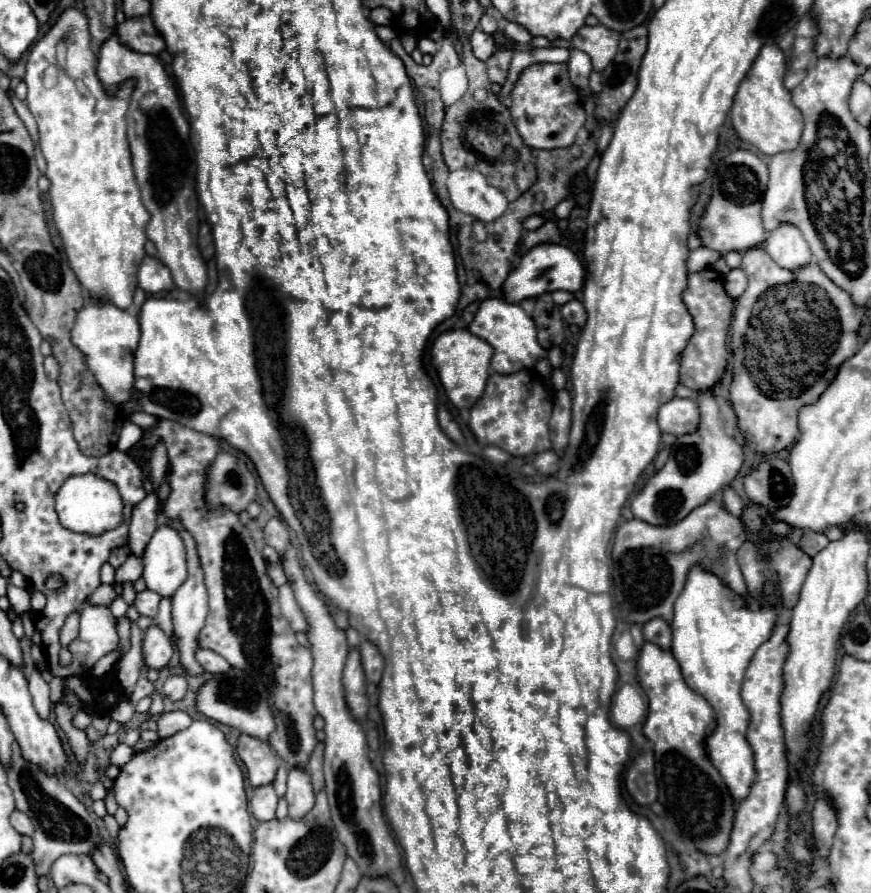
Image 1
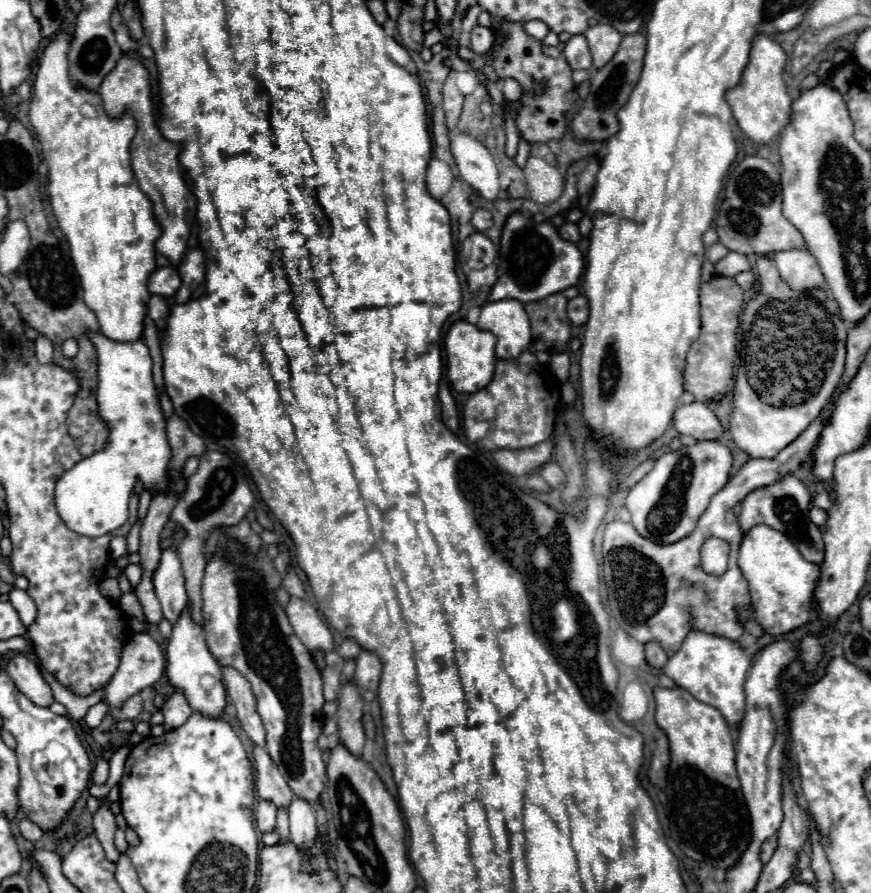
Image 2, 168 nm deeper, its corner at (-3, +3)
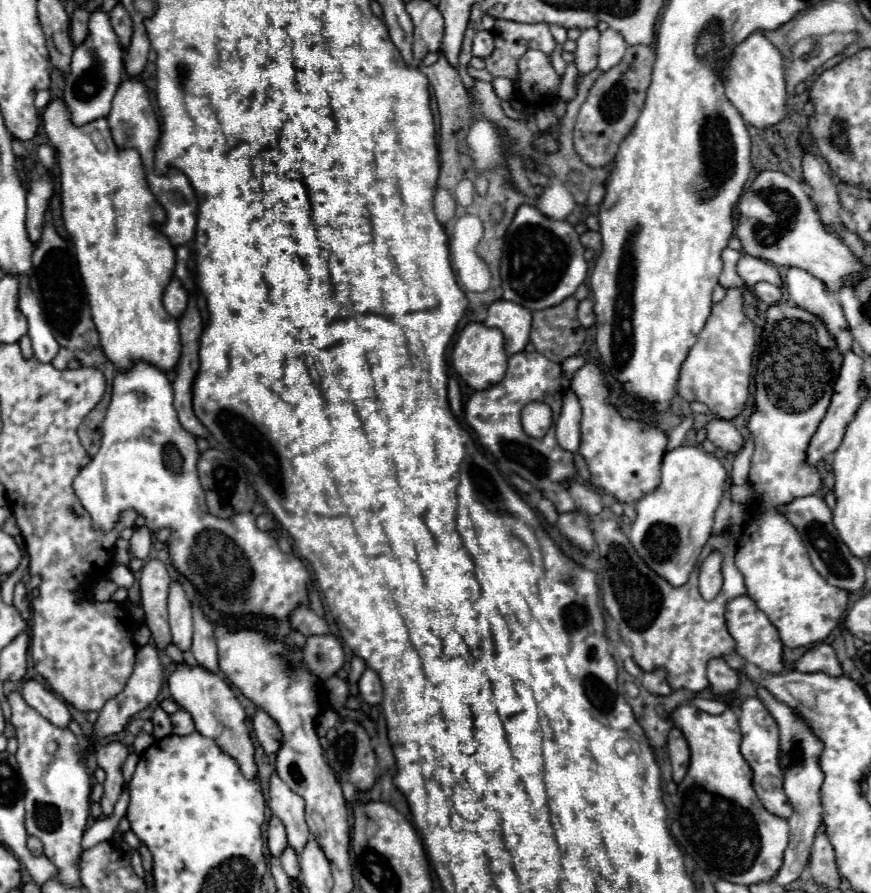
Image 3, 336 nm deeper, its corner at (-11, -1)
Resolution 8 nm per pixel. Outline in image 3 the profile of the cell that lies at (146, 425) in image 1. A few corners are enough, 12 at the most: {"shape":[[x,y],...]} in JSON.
{"shape":[[146,527],[135,528],[129,540],[131,558],[145,559],[153,545]]}

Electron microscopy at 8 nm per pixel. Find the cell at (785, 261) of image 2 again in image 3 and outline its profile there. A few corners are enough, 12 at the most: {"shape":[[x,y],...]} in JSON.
{"shape":[[788,270],[798,308],[824,322],[840,354],[852,346],[842,306],[818,278]]}

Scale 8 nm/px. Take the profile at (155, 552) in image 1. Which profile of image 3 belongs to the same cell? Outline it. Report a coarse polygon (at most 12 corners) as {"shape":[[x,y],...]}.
{"shape":[[172,582],[168,596],[172,644],[192,646],[192,606]]}

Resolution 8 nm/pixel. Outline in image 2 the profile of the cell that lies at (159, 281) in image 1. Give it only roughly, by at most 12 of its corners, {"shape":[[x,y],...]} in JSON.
{"shape":[[174,266],[156,268],[148,278],[150,294],[172,296],[182,280]]}

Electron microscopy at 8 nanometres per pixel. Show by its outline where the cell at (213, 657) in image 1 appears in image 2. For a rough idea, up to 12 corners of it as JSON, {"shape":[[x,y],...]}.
{"shape":[[222,666],[226,692],[242,728],[264,746],[264,726],[248,680]]}

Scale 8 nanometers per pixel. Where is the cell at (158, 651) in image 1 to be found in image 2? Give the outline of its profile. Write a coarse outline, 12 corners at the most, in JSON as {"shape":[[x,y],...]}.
{"shape":[[136,632],[122,650],[104,702],[126,698],[154,686],[166,656],[148,632]]}

